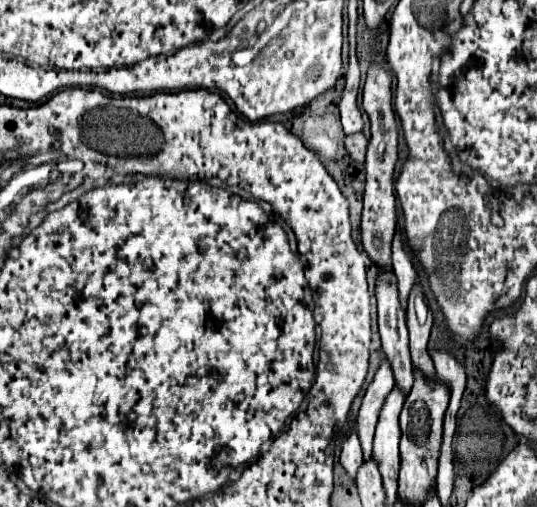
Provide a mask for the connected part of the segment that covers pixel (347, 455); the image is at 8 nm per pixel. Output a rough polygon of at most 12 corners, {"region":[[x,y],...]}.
{"region":[[356,430],[342,446],[340,464],[350,478],[362,464],[362,446]]}

